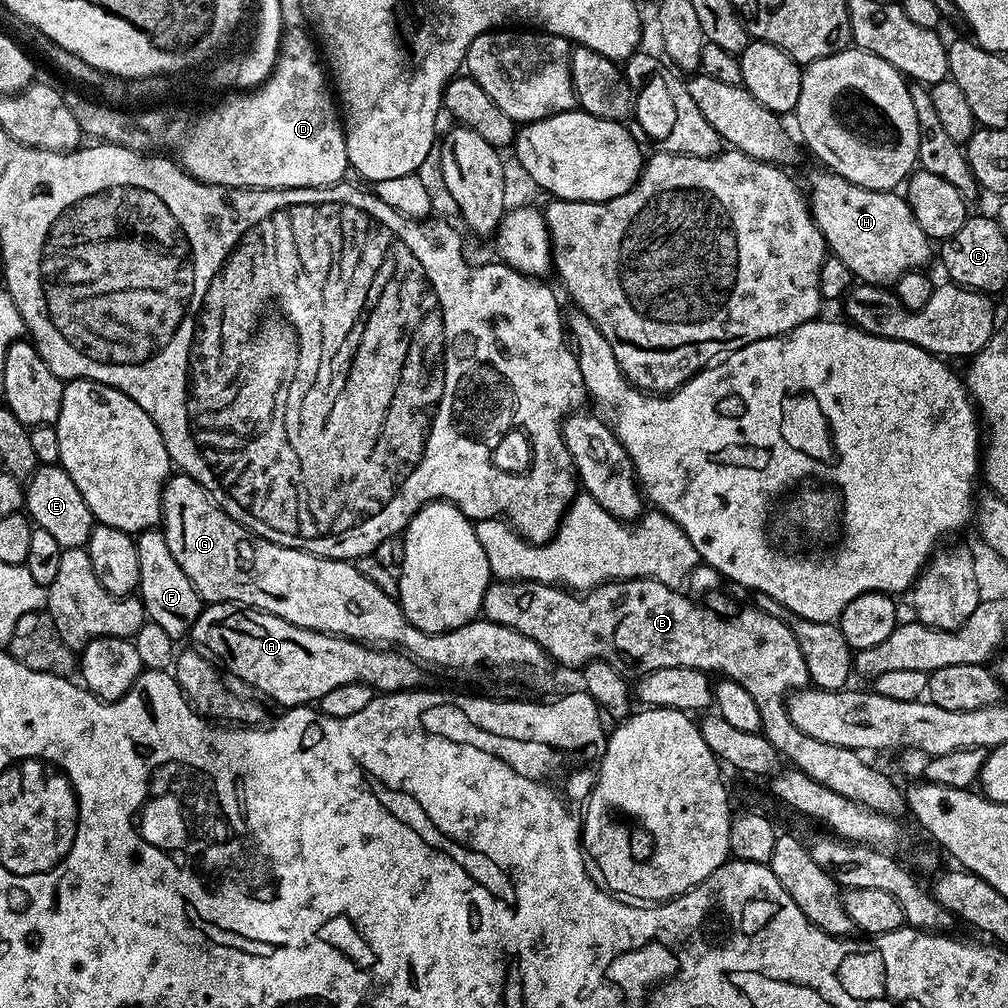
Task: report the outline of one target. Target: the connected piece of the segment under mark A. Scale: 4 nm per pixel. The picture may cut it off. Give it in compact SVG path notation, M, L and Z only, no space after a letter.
M208 604L194 622L190 636L242 683L257 688L284 710L315 705L330 690L346 686L346 682L368 684L380 694L407 692L422 684L421 665L403 651L299 628L274 614L242 604Z

